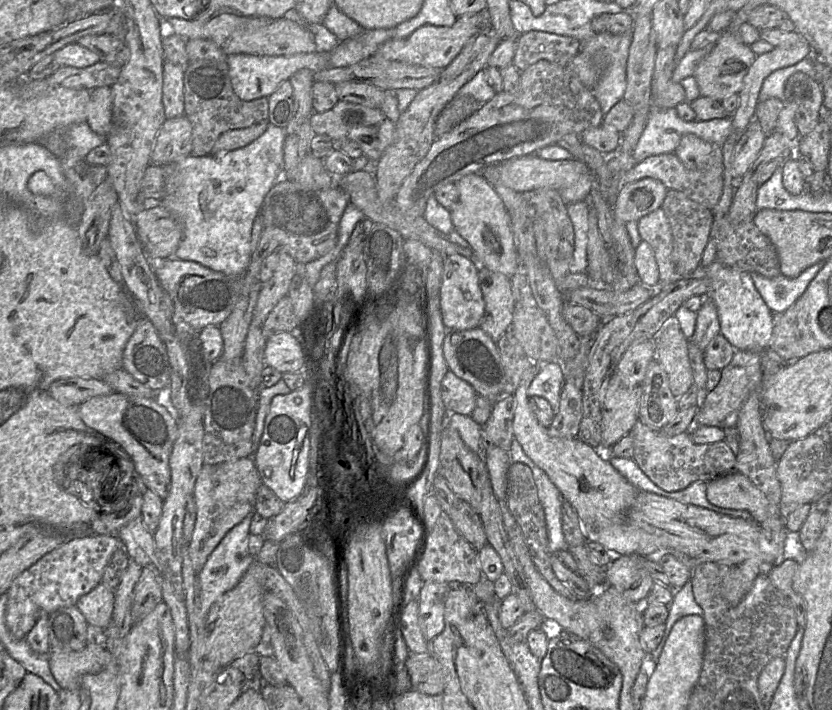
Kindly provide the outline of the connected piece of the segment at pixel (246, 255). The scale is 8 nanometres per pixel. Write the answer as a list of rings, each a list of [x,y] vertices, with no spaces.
[[[268,124],[266,131],[245,147],[221,155],[188,155],[163,165],[165,194],[159,205],[180,223],[182,240],[173,257],[197,262],[230,277],[241,275],[251,259],[251,234],[265,195],[284,173],[286,130]]]

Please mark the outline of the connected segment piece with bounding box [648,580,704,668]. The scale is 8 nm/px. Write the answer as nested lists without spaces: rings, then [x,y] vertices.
[[[689,580],[681,588],[674,591],[673,599],[669,604],[669,614],[665,622],[665,632],[657,648],[650,654],[648,668],[650,668],[650,666],[655,666],[673,625],[680,618],[692,614],[703,617],[704,611],[695,601],[692,582]]]

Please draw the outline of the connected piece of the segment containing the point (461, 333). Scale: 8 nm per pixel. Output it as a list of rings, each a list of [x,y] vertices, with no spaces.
[[[479,326],[469,330],[447,330],[443,354],[449,370],[468,382],[477,395],[493,403],[503,395],[506,375],[497,344]]]

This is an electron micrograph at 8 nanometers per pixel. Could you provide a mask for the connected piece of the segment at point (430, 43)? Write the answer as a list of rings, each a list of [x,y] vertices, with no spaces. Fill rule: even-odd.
[[[486,11],[467,13],[458,17],[450,27],[424,25],[404,39],[390,39],[384,42],[376,54],[384,59],[403,63],[444,69],[458,56],[467,42],[483,27],[488,25]]]

